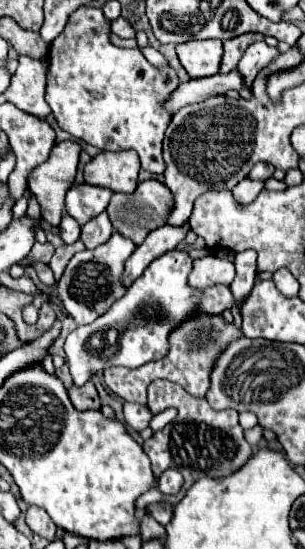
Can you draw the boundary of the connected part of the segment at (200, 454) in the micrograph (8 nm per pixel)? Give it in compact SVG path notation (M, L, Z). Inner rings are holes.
M154 380L148 386L148 406L150 410L178 410L172 424L160 432L154 432L154 436L144 442L144 452L152 460L154 472L164 472L168 468L180 470L184 476L182 492L186 492L202 476L230 476L252 456L252 446L244 440L236 410L214 410L206 398L190 396L182 386L170 380Z

